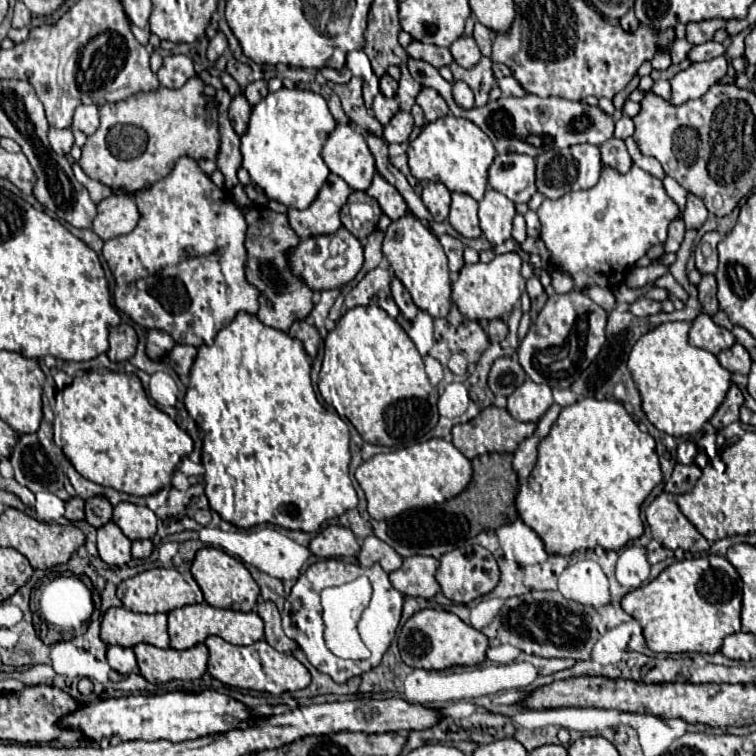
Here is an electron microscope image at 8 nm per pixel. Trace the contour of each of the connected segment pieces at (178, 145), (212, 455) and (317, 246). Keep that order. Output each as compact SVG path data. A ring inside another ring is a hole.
M193 76L179 90L157 88L139 92L127 100L103 104L99 108L101 126L91 134L83 146L79 160L83 172L101 184L135 194L159 178L165 178L175 166L179 156L195 160L217 160L221 134L219 134L219 104L203 94L203 80Z
M239 312L229 326L219 330L211 346L199 346L183 402L203 430L201 464L205 466L209 506L237 528L269 522L287 530L315 532L325 520L341 516L357 504L357 492L349 478L349 428L319 404L309 372L311 358L303 342L261 324L247 312Z
M339 228L337 234L339 238L345 240L347 244L347 252L345 252L345 266L343 268L327 268L325 266L325 260L329 258L329 242L331 242L331 236L313 236L313 238L307 238L307 240L301 240L299 246L295 246L295 250L291 250L291 270L295 270L295 274L299 274L307 286L311 286L311 290L331 290L331 288L339 288L347 282L351 282L357 272L361 270L363 266L363 246L361 242L347 230L347 228Z

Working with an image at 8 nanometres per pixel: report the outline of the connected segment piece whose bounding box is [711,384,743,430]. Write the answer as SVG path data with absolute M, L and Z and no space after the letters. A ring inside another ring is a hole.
M731 384L731 388L727 390L727 396L723 400L723 404L717 408L717 412L711 418L713 428L721 430L721 428L729 426L731 422L737 422L739 420L739 408L741 408L741 404L743 404L743 394L741 394L741 390L735 384Z

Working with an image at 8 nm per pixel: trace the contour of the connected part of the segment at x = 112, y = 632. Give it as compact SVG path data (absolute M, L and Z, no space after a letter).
M109 608L101 620L101 640L125 648L141 642L169 648L167 614L137 614L127 608Z

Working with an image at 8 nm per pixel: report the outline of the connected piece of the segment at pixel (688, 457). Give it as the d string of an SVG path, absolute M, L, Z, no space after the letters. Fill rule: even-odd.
M681 442L679 448L677 448L677 460L683 462L683 464L691 464L693 462L693 444L687 444L687 442Z

